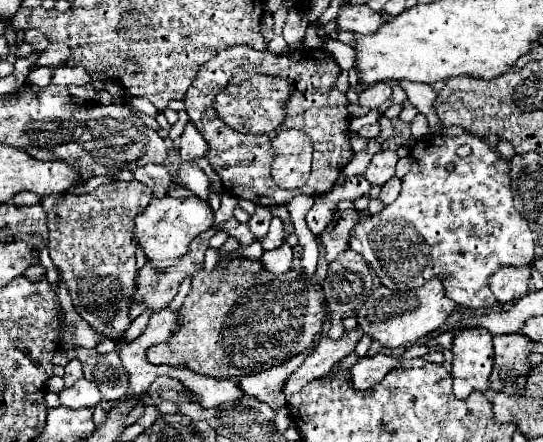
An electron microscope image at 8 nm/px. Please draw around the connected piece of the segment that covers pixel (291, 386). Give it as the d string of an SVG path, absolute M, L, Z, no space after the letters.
M360 327L352 329L352 331L344 331L344 335L334 341L330 339L328 335L320 337L316 347L312 349L312 353L306 357L306 361L302 363L302 367L298 371L294 371L294 375L290 375L290 379L286 381L284 385L284 395L294 395L298 393L306 383L314 381L314 379L322 379L330 373L330 369L340 361L344 359L346 355L350 355L360 337L364 335L364 331Z

